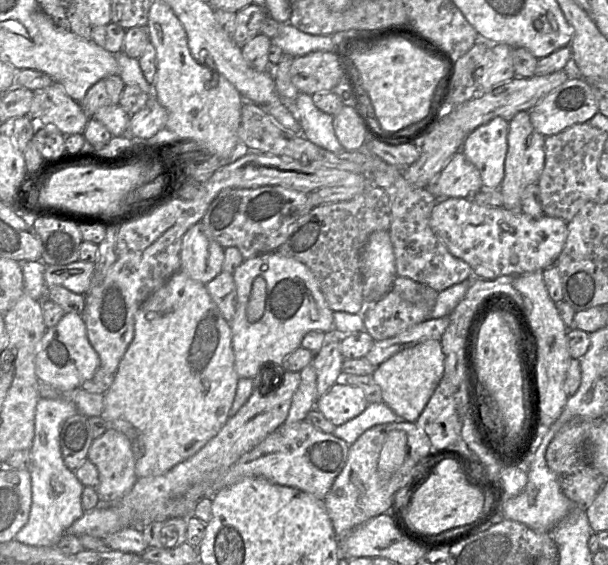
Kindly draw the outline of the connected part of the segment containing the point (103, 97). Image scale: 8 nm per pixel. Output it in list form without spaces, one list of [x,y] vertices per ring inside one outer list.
[[[120,75],[107,76],[95,83],[79,104],[90,118],[101,107],[119,104],[124,87]]]

